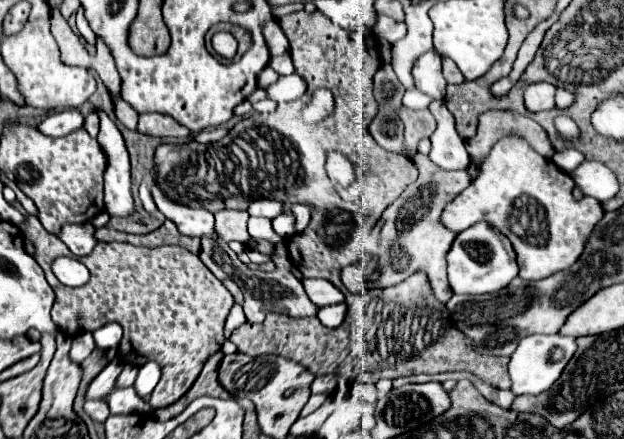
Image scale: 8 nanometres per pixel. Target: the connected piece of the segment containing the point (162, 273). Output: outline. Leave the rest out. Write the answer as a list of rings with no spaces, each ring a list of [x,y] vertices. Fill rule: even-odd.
[[[28,216],[26,224],[20,224],[20,230],[24,236],[34,242],[36,246],[36,262],[42,266],[48,284],[54,288],[56,300],[52,306],[52,320],[54,324],[66,332],[68,336],[76,336],[80,332],[94,332],[100,326],[108,322],[120,322],[124,328],[124,338],[120,342],[118,354],[120,360],[142,366],[148,360],[154,360],[162,368],[162,378],[154,392],[150,394],[150,406],[152,408],[166,408],[174,402],[178,402],[194,384],[194,380],[200,376],[200,370],[206,362],[206,358],[214,352],[218,352],[224,344],[224,320],[234,304],[232,294],[224,288],[224,284],[202,264],[202,260],[180,246],[160,246],[160,248],[144,248],[144,246],[132,246],[126,242],[98,242],[92,250],[92,254],[76,258],[68,246],[58,238],[44,230],[38,218]],[[58,256],[70,256],[80,260],[90,270],[90,282],[80,288],[68,288],[58,282],[58,278],[52,274],[50,266],[54,258]]]

